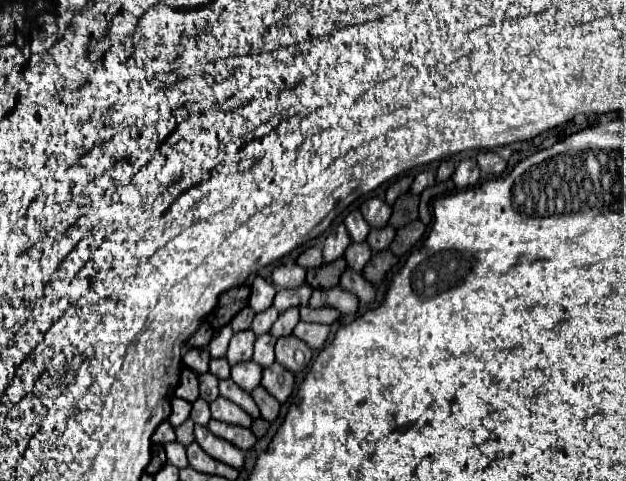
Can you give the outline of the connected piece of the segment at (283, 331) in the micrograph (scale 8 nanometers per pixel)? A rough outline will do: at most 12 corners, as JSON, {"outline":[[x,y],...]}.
{"outline":[[298,309],[282,313],[270,333],[276,339],[292,333],[300,317]]}

